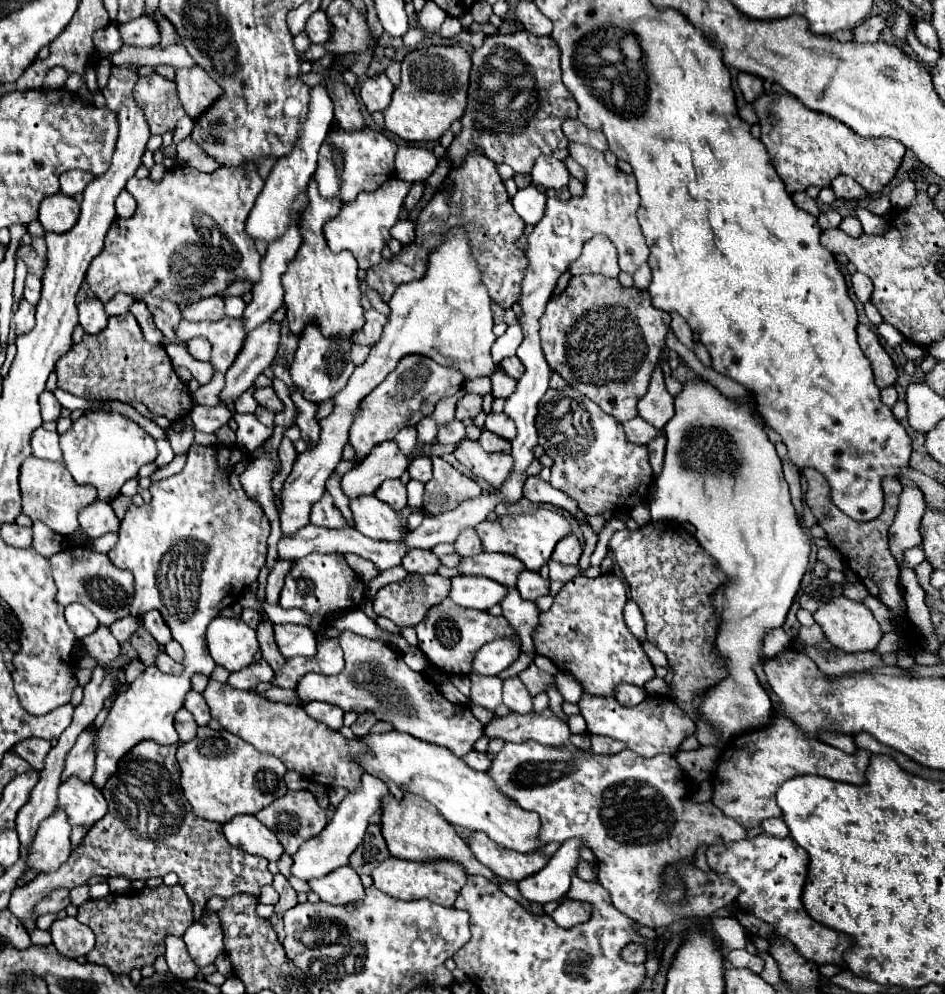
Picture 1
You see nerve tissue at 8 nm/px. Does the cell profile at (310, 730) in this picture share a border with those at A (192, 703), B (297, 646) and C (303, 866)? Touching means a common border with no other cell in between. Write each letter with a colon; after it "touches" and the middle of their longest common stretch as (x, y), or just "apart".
A: touches (207, 704)
B: apart
C: touches (359, 784)

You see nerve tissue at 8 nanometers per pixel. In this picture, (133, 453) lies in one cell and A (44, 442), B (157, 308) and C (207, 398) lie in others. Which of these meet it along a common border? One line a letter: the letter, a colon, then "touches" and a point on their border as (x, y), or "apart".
A: touches (60, 449)
B: apart
C: apart

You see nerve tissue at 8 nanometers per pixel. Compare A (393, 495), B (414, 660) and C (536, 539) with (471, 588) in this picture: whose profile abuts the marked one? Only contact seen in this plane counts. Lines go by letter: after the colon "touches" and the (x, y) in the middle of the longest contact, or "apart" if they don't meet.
A: apart
B: apart
C: apart

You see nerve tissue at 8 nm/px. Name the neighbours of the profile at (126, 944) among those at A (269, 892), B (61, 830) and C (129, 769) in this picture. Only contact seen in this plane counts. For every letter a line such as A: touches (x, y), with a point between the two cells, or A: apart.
A: apart
B: apart
C: touches (188, 899)

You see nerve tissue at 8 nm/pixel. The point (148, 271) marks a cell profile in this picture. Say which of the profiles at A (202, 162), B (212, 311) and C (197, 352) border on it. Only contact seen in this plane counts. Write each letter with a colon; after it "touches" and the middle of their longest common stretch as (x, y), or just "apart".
A: touches (200, 171)
B: touches (199, 299)
C: apart

